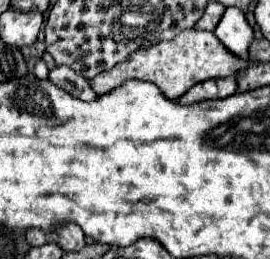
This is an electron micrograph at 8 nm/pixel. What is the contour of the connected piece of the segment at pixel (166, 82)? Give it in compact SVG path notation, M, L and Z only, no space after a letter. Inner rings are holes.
M185 29L171 41L161 41L157 45L135 51L127 61L115 65L111 71L97 75L91 81L91 87L97 95L105 95L117 89L127 79L143 79L155 83L167 99L179 99L187 89L191 89L199 81L205 81L209 77L229 77L237 71L243 71L247 65L249 61L243 61L241 57L227 51L227 47L213 33Z

